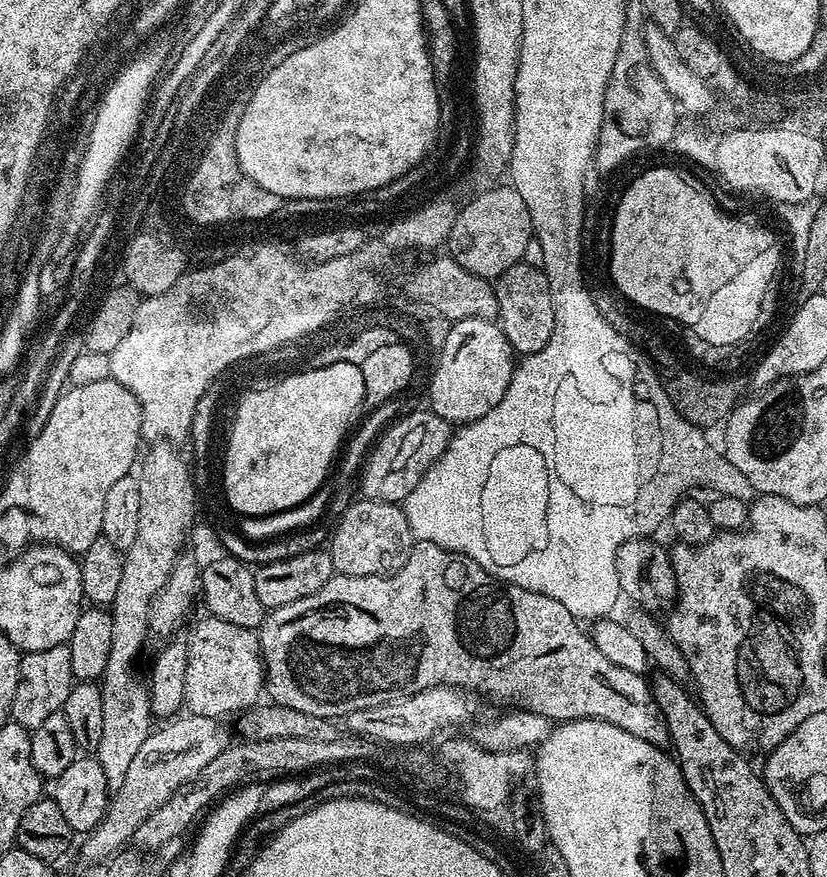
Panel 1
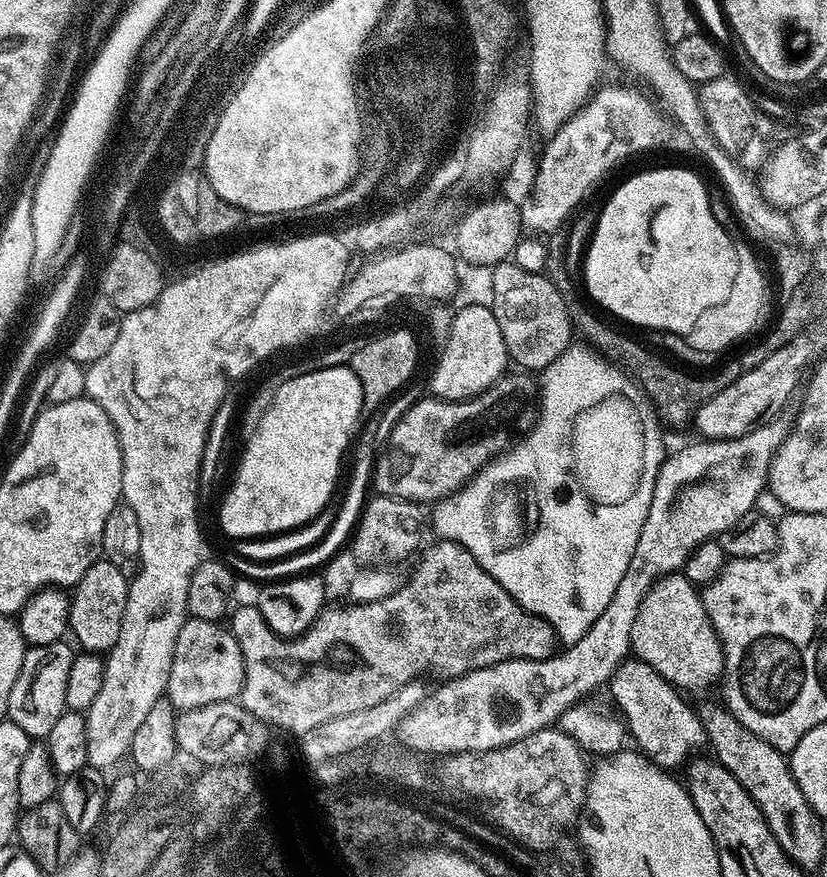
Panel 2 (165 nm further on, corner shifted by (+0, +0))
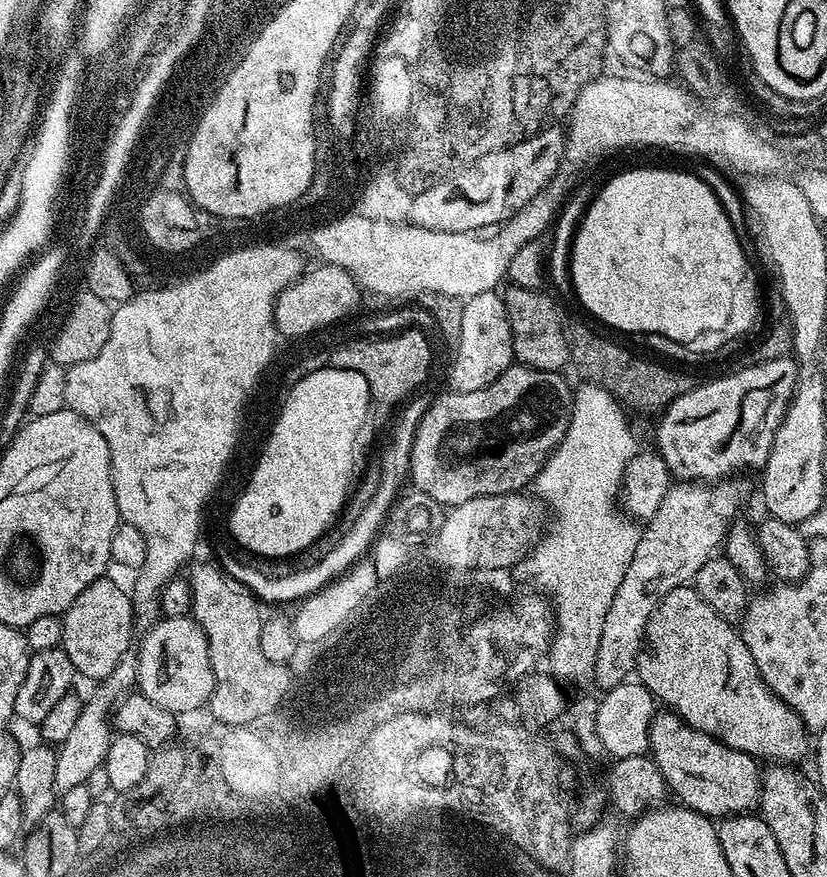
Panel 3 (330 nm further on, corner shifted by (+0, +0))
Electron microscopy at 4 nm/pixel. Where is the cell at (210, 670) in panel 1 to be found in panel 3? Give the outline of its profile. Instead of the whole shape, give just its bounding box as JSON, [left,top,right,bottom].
[134,615,216,714]

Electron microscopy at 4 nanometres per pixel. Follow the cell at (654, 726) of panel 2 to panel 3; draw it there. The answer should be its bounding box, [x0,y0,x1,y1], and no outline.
[649,711,762,818]

